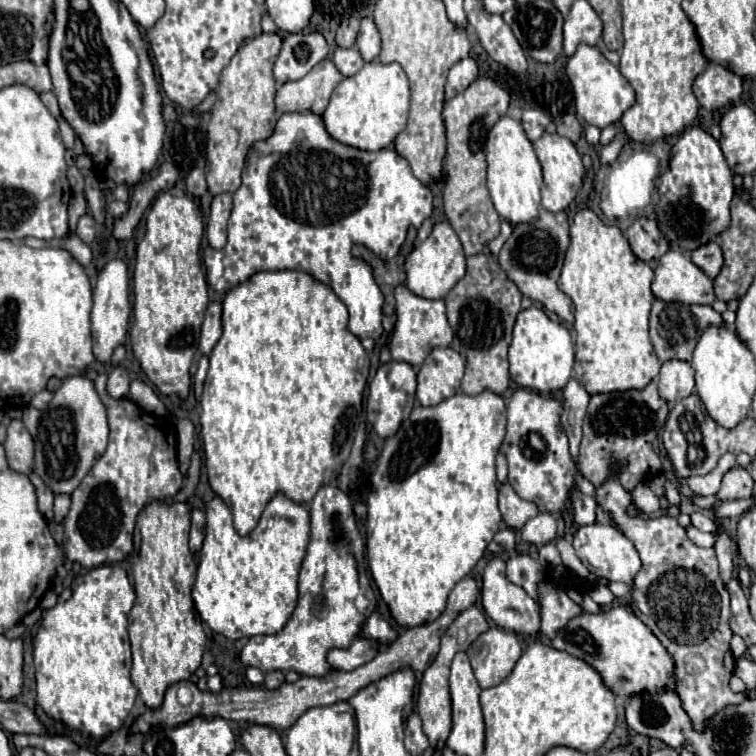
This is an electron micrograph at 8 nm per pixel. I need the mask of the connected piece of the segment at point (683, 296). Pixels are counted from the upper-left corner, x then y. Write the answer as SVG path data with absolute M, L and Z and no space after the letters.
M668 250L654 270L652 292L664 302L712 304L716 300L712 280L692 264L688 254Z

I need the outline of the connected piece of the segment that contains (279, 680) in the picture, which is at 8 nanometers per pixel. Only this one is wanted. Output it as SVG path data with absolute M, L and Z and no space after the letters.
M274 670L274 672L266 672L266 674L264 674L264 686L266 686L268 690L278 688L280 684L284 684L284 672Z

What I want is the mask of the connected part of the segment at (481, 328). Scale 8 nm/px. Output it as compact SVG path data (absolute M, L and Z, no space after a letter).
M474 254L466 258L466 276L446 294L446 306L448 306L448 322L454 330L452 348L464 356L466 360L466 374L462 378L462 392L464 394L480 394L482 390L492 390L496 394L502 394L508 388L508 346L512 340L512 326L520 312L520 300L522 294L516 288L512 280L508 280L506 272L500 268L498 260L488 254Z

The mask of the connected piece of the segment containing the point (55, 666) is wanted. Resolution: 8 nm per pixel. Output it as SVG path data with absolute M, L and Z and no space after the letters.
M120 566L92 568L74 578L70 600L46 610L34 638L38 704L70 730L96 740L122 728L138 694L130 680L128 612L132 604L134 590Z

